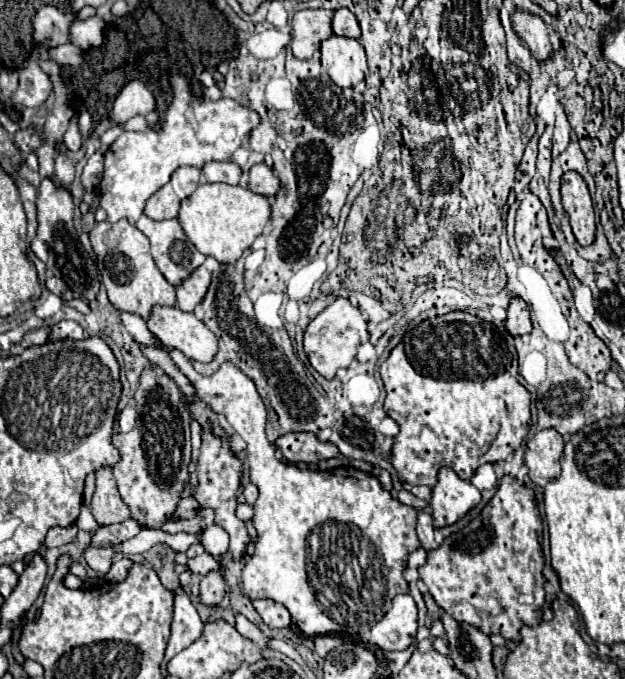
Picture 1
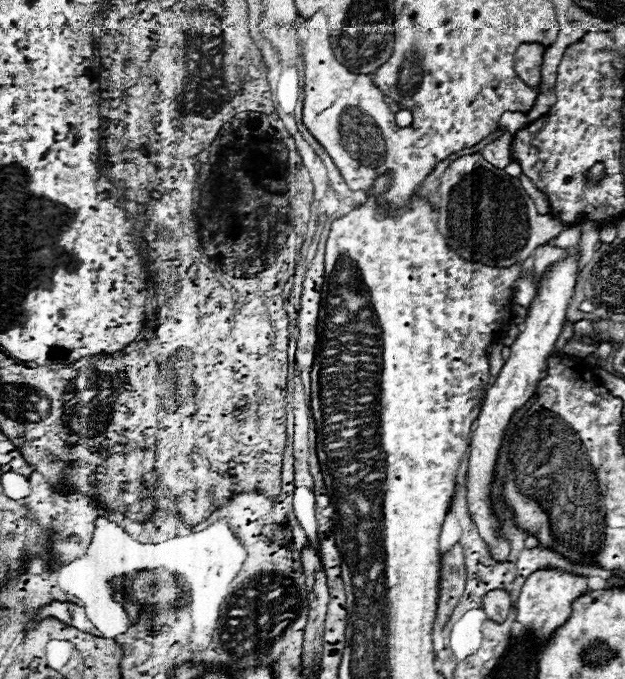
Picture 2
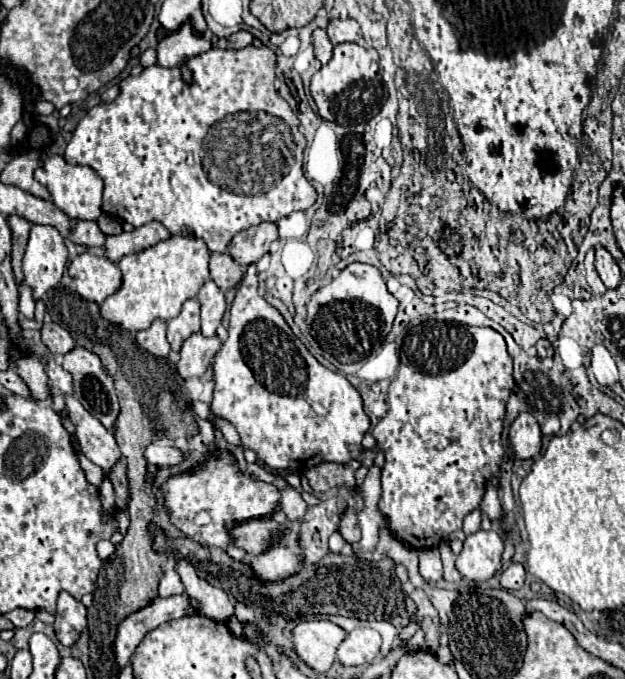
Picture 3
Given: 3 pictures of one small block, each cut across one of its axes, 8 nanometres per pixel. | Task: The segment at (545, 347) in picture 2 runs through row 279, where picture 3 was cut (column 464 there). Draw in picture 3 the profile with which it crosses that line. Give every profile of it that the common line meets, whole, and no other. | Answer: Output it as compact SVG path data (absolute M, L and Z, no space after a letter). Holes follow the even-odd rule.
M478 530L464 540L456 568L472 582L486 582L502 570L502 552L504 544L496 530Z

